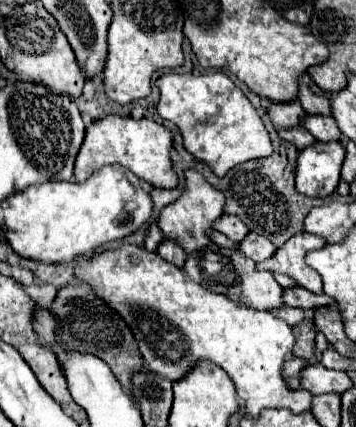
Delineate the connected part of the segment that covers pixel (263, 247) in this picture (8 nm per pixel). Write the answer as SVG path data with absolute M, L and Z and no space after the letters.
M249 232L249 234L245 236L245 240L239 244L239 250L241 250L247 258L251 258L251 260L255 260L255 262L263 262L263 260L269 260L269 258L275 254L277 248L275 248L265 236L259 236L259 234Z

